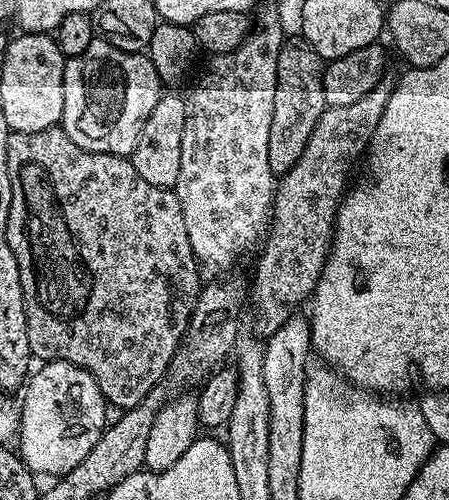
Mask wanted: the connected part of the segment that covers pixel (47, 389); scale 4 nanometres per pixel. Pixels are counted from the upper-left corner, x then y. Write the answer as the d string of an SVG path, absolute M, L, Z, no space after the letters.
M48 361L40 364L34 372L30 374L25 388L22 390L21 412L19 414L19 435L17 438L18 456L22 457L27 468L36 475L48 473L51 479L58 479L64 473L73 471L89 451L93 451L93 443L101 439L103 430L109 424L109 406L107 400L101 395L101 387L93 379L89 371L77 367L68 361Z

